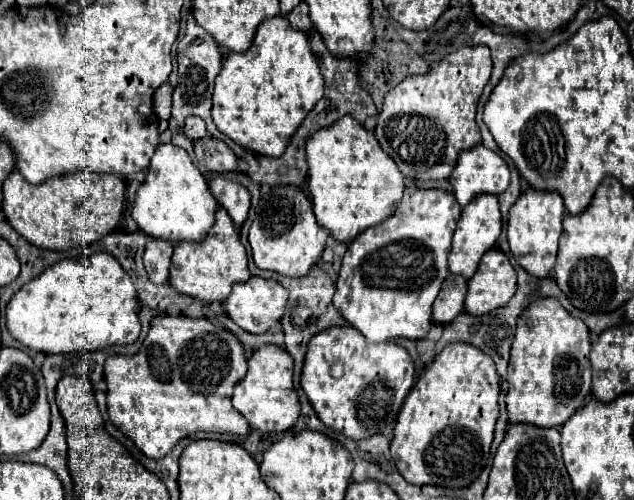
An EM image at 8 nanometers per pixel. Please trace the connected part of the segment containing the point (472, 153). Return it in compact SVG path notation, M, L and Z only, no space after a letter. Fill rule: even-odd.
M483 144L459 154L457 166L449 178L453 194L465 208L479 194L501 194L509 186L507 162Z

